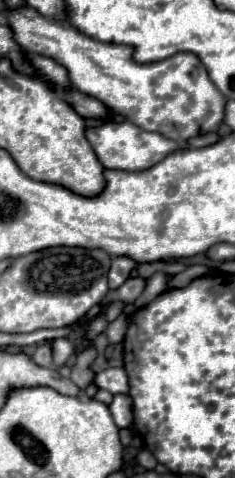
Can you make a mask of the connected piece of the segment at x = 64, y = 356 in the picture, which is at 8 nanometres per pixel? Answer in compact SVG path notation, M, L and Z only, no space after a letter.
M56 338L52 340L52 352L54 352L54 364L62 366L74 354L74 344L66 338Z

